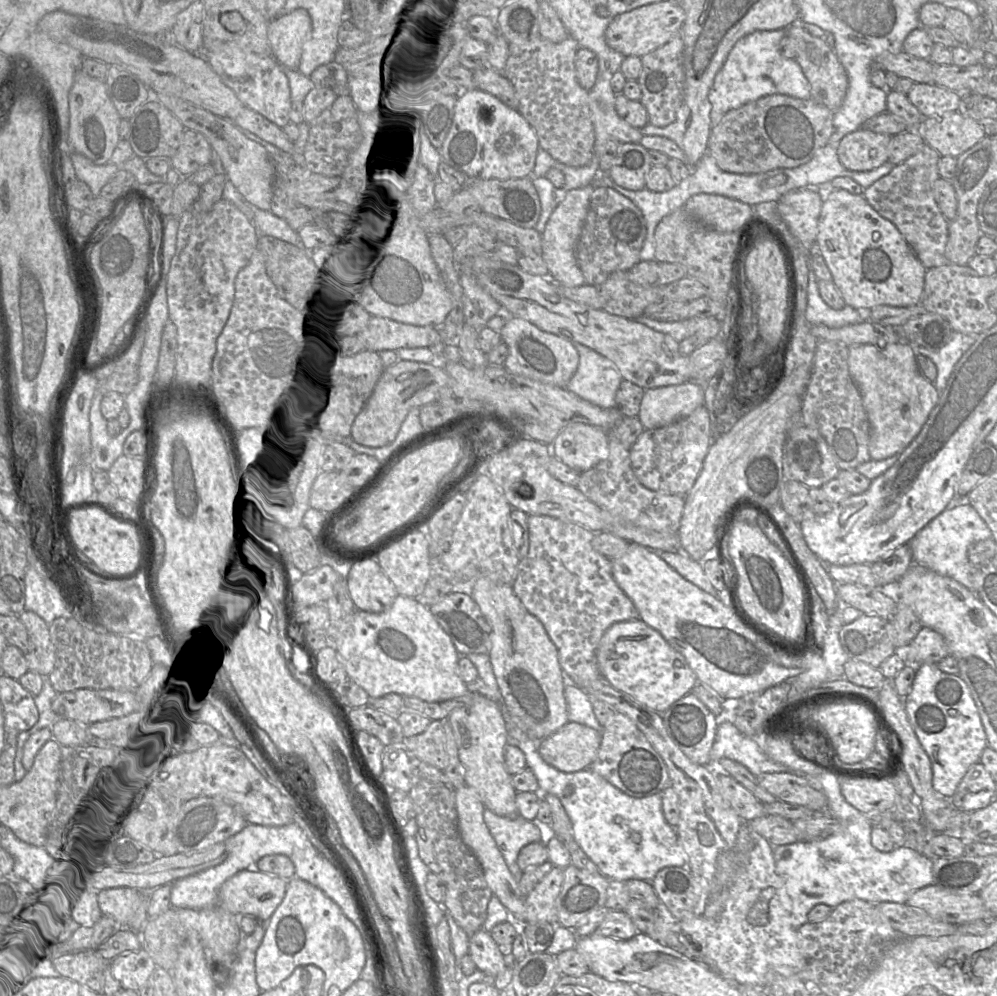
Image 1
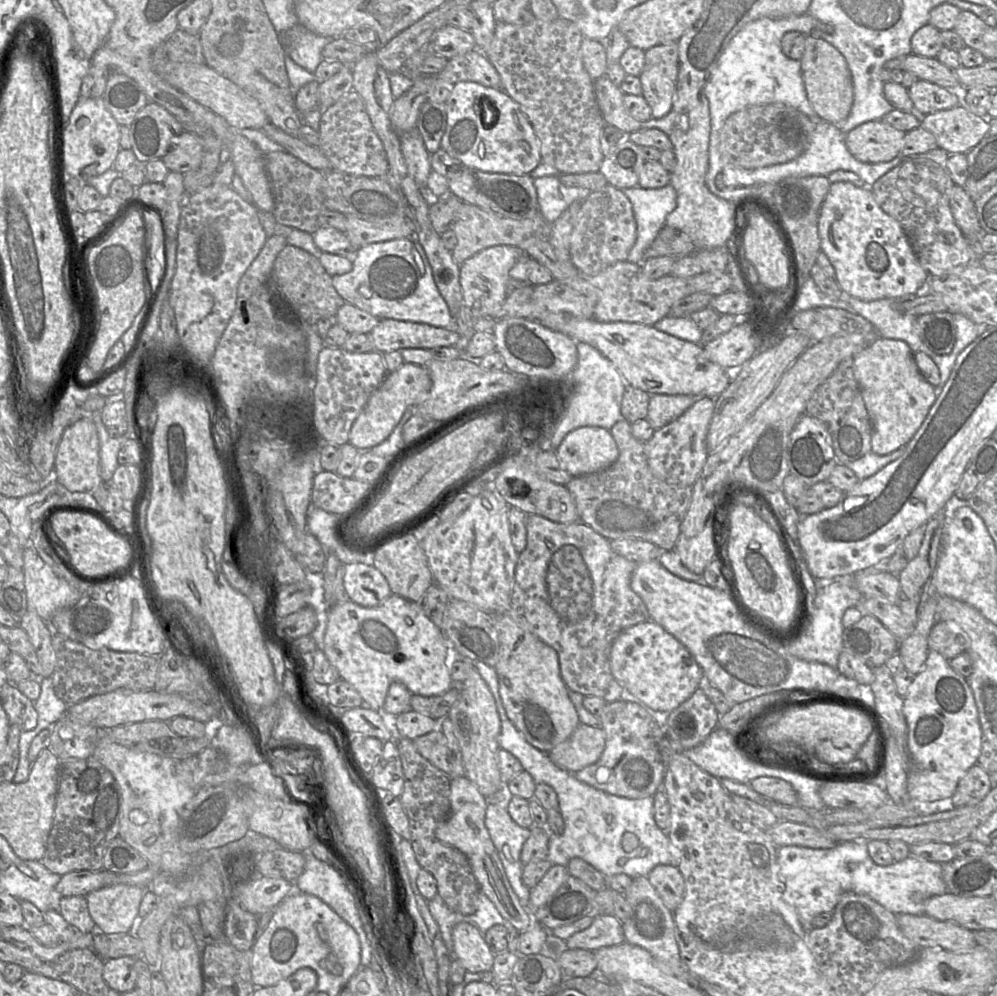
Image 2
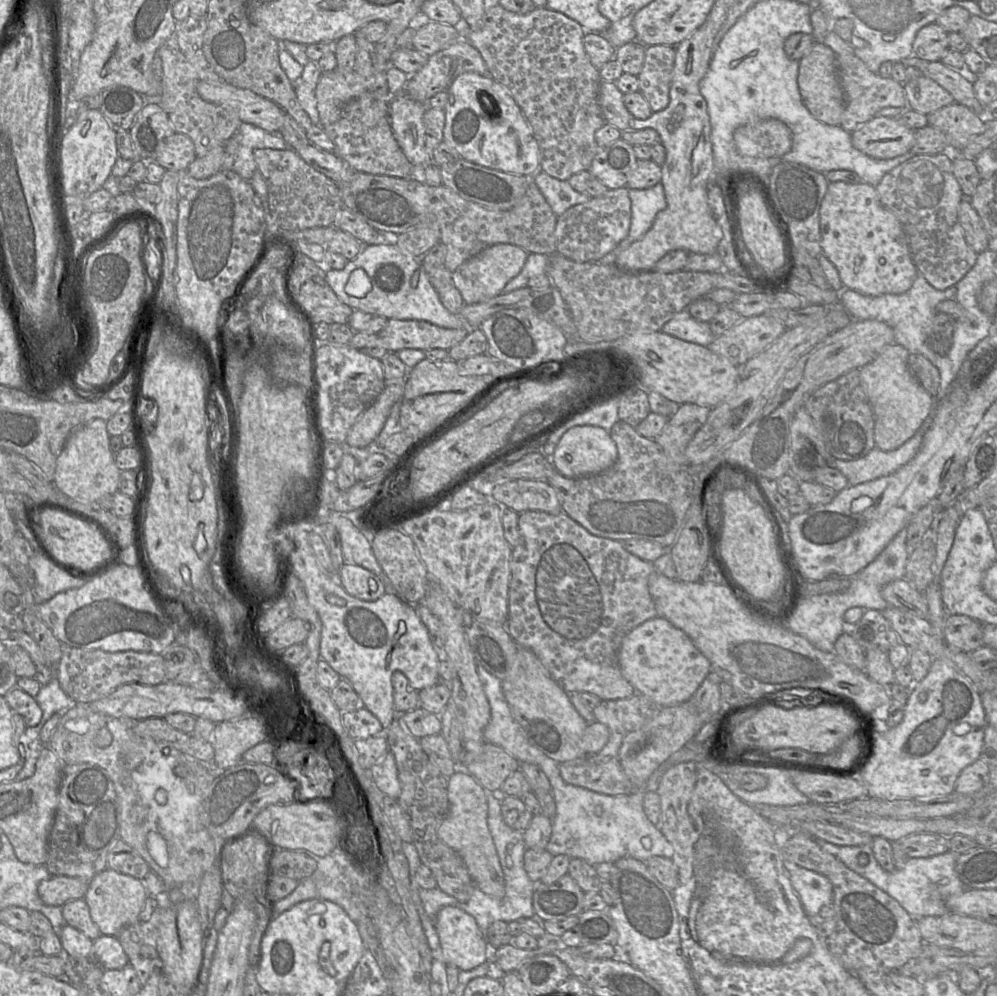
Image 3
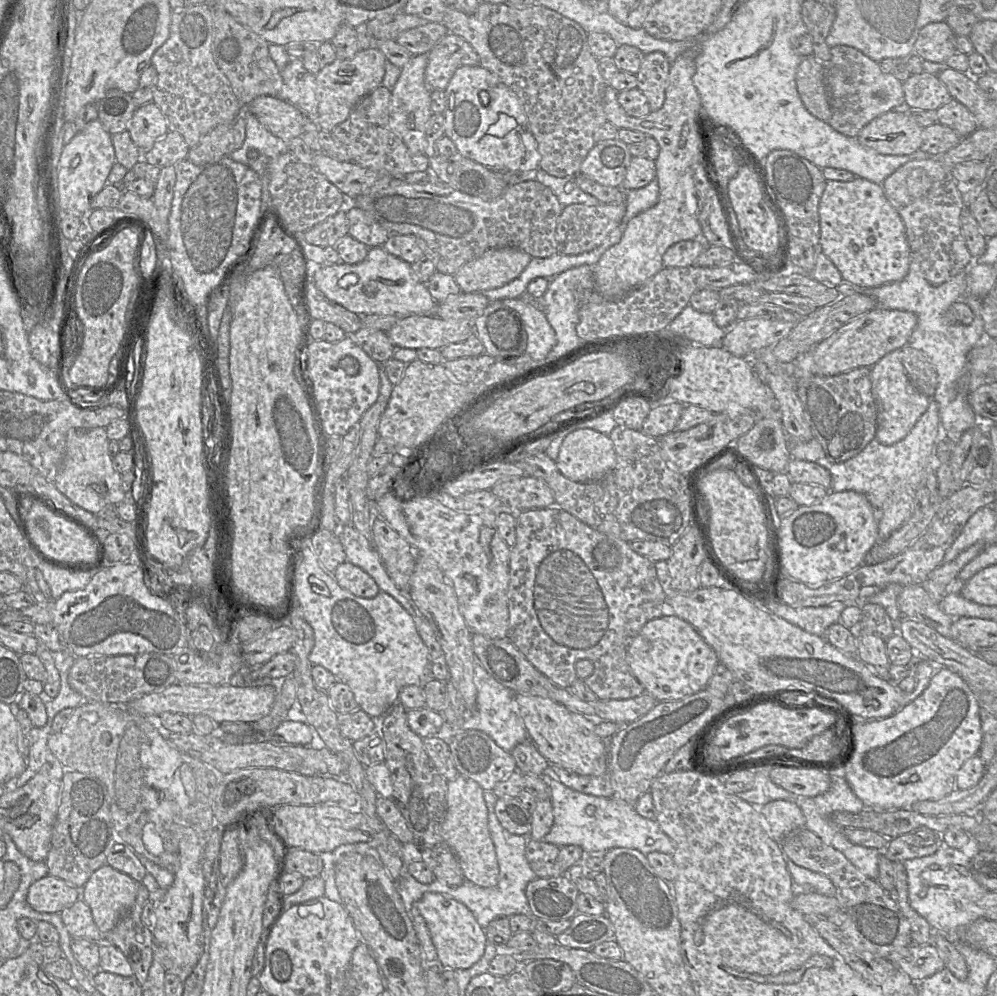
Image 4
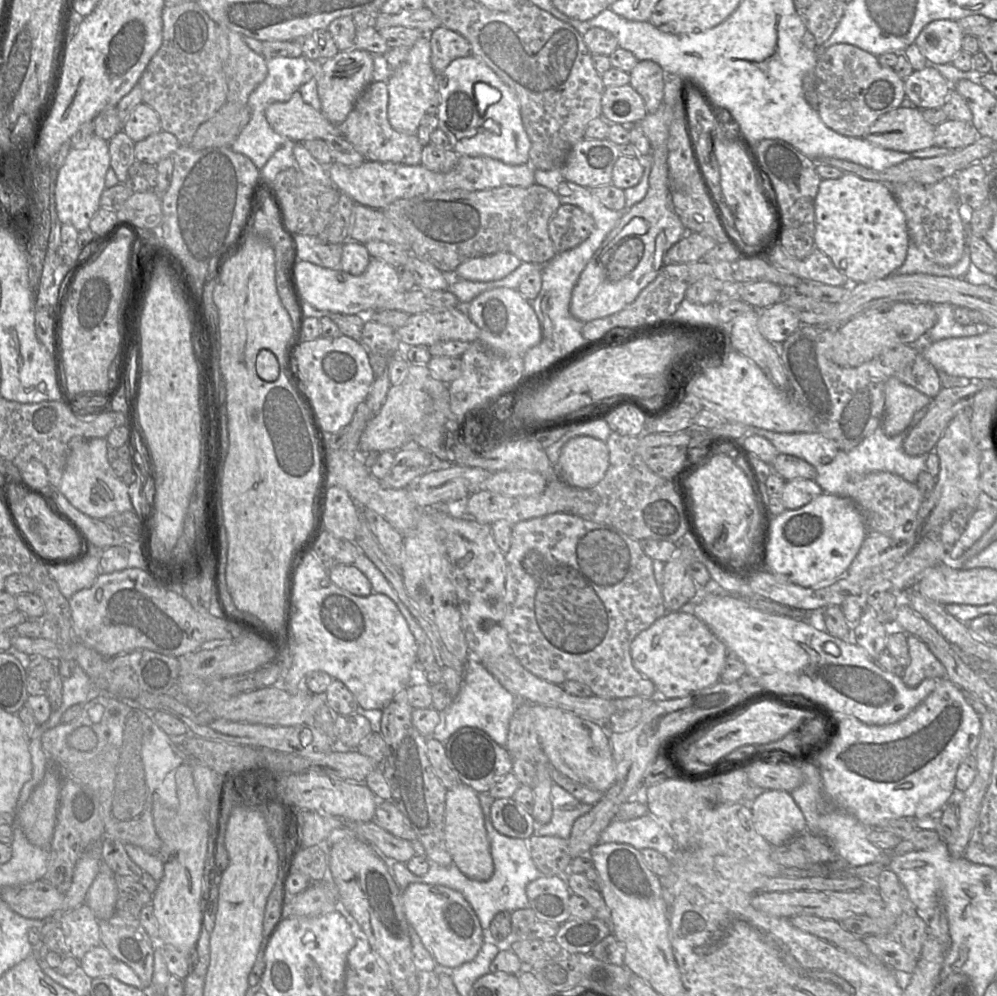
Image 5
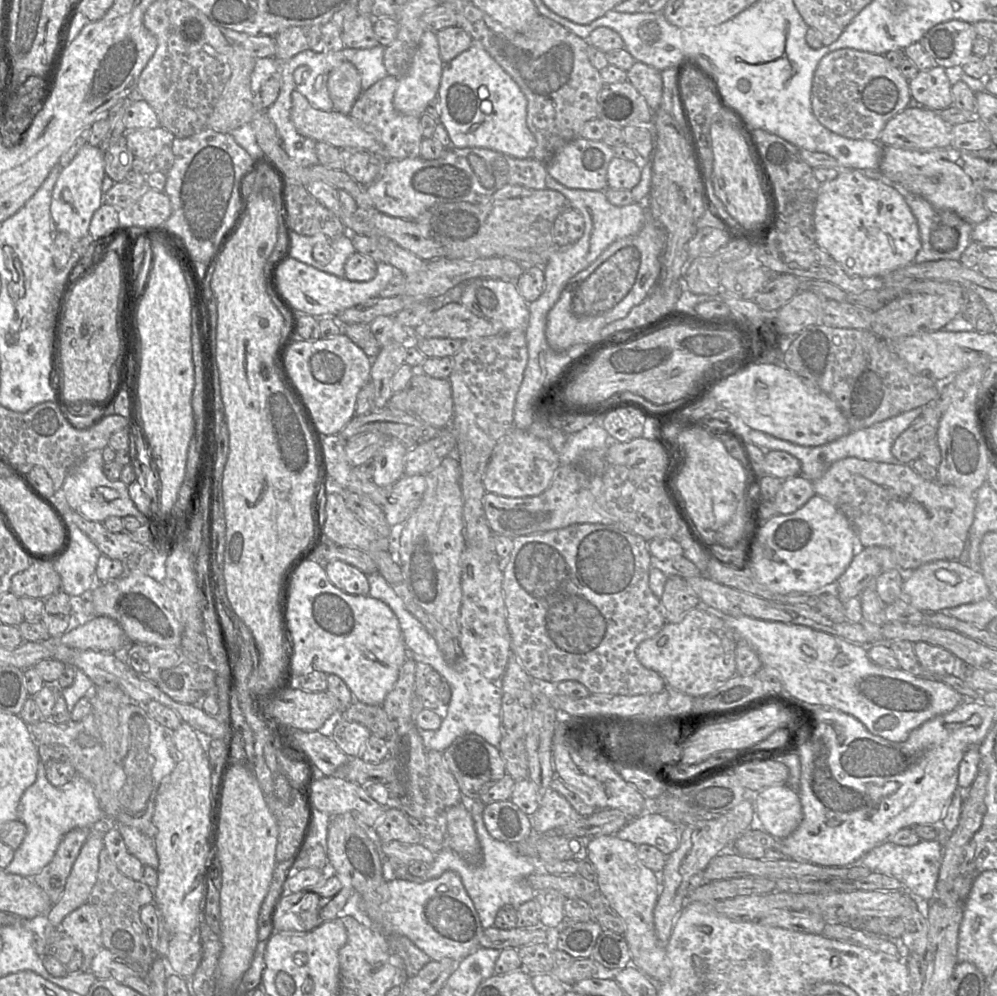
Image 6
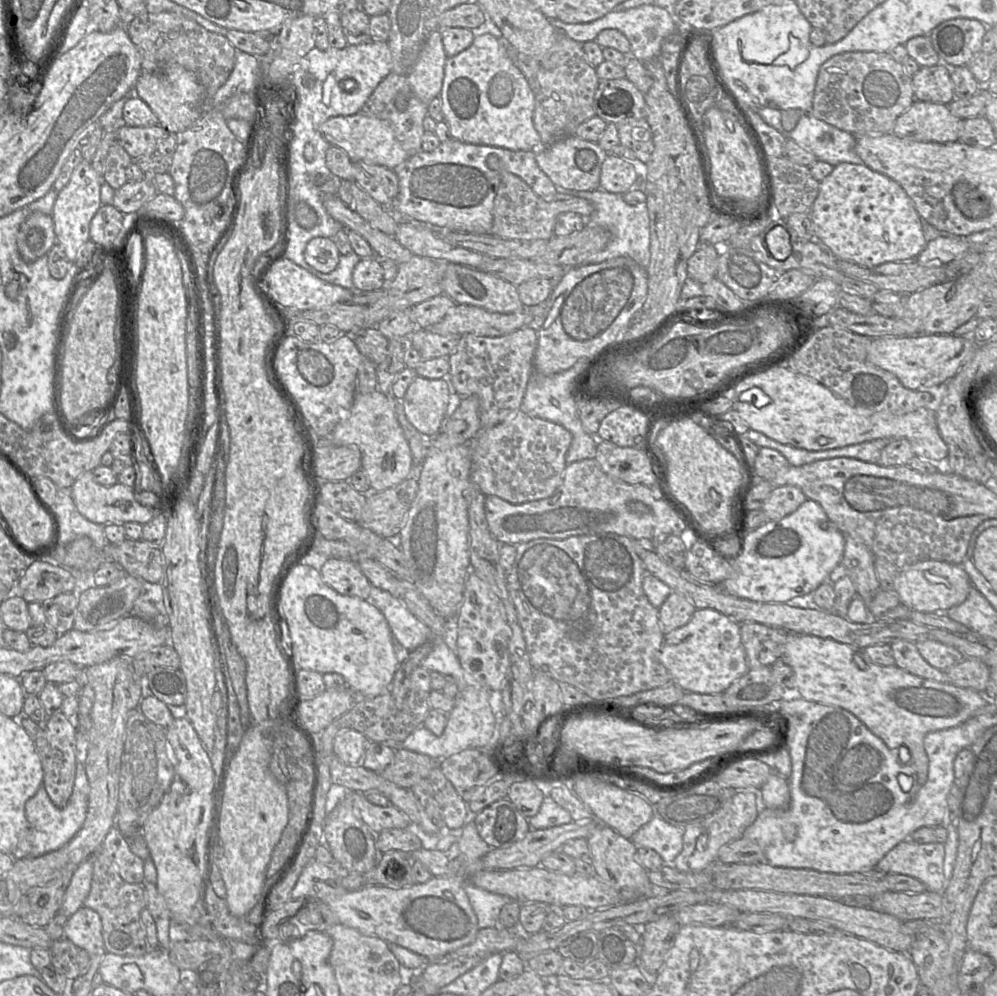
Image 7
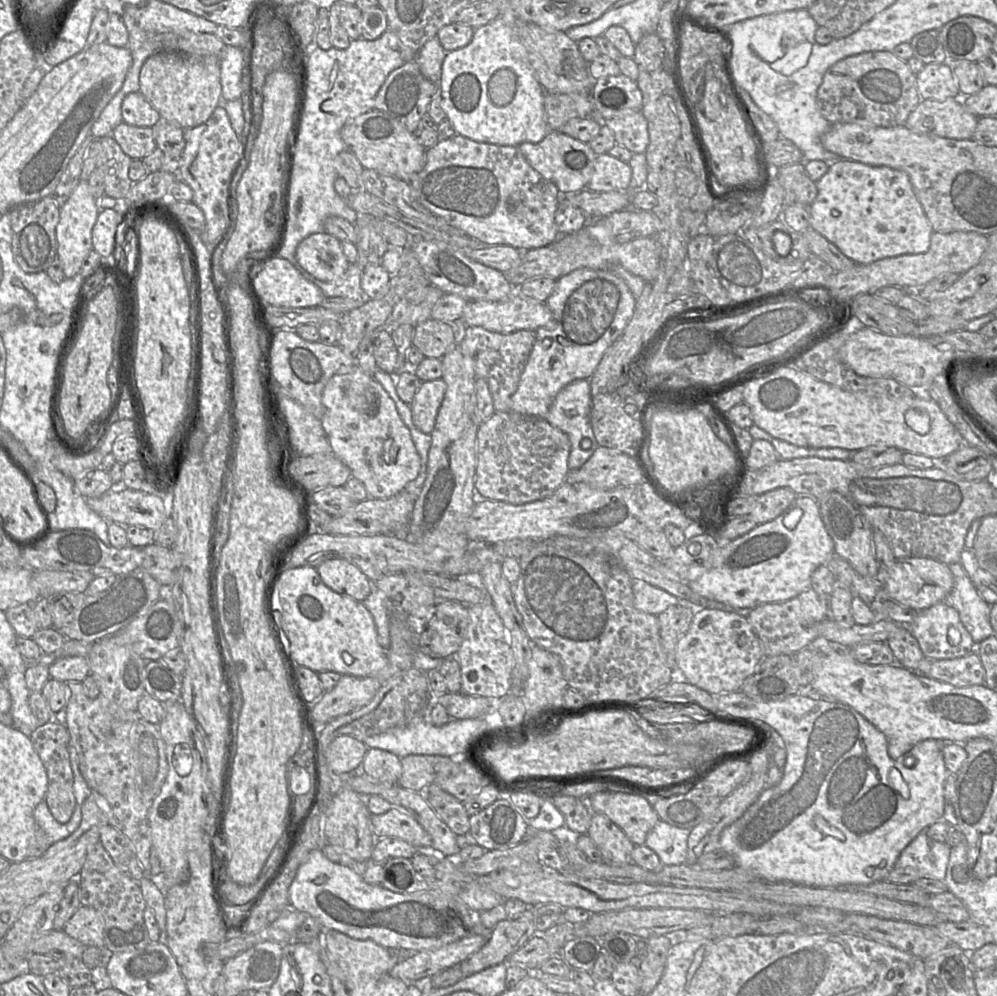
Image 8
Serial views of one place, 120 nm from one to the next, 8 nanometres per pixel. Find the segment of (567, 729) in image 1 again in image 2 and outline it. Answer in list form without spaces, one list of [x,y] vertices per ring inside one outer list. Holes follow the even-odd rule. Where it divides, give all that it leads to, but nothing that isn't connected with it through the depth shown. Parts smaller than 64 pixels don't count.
[[[580,723],[573,733],[548,754],[558,767],[575,773],[599,760],[606,745],[602,726]]]

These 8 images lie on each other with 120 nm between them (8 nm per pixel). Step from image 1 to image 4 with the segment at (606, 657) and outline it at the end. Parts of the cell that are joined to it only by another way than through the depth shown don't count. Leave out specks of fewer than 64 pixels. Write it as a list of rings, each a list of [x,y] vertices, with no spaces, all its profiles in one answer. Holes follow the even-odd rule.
[[[663,615],[648,621],[631,641],[627,661],[646,693],[658,701],[674,701],[705,689],[719,659],[715,651],[685,620]]]

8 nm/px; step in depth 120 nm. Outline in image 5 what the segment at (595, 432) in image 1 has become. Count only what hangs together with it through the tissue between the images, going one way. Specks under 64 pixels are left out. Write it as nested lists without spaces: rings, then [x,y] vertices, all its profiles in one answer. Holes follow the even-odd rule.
[[[590,436],[570,439],[557,463],[559,478],[576,488],[590,488],[600,482],[609,466],[606,442]]]

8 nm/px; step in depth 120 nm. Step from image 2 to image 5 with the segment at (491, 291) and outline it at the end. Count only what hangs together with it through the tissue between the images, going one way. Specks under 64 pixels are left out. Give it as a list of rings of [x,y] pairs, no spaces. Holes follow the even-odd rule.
[[[499,252],[466,260],[456,268],[458,279],[489,282],[502,279],[522,262],[513,254]]]

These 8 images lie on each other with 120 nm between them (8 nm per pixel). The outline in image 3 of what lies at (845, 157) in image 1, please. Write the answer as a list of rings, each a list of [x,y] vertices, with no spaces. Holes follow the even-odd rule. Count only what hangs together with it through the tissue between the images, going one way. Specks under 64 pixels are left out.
[[[874,117],[851,133],[852,145],[860,152],[881,160],[901,156],[909,152],[914,145],[913,129],[899,123],[894,117]]]

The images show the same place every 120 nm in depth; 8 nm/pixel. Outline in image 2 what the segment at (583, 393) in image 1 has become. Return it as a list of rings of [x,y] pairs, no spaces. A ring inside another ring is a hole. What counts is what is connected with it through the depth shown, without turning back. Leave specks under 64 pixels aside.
[[[573,342],[577,349],[577,364],[569,377],[556,383],[568,405],[552,430],[550,442],[553,451],[556,451],[564,437],[576,428],[594,426],[610,430],[616,422],[623,420],[620,413],[624,392],[623,376],[597,349],[585,342]]]

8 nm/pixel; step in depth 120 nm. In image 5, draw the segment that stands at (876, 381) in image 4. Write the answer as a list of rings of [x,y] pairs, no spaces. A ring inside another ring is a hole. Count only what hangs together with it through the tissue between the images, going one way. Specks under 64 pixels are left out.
[[[895,377],[886,381],[884,393],[885,408],[881,427],[889,437],[903,432],[911,423],[913,415],[923,407],[928,407],[932,400]]]

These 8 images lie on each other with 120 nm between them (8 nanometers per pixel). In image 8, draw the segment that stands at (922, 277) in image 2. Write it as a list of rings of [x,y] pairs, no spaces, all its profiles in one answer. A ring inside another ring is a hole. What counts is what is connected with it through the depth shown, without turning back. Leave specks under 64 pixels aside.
[[[840,159],[815,184],[817,195],[808,207],[809,226],[855,264],[929,249],[934,231],[906,172]]]

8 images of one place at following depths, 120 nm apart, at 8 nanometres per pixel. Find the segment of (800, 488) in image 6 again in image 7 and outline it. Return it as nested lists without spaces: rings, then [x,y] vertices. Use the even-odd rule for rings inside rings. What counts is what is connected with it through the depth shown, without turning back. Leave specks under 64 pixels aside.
[[[796,486],[774,487],[761,510],[766,514],[768,520],[781,520],[796,511],[806,500],[807,497]]]

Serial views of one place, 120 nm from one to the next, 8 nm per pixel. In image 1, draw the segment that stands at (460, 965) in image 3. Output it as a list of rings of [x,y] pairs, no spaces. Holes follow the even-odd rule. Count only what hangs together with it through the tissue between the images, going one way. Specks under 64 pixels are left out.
[[[482,928],[469,935],[469,955],[476,968],[496,976],[507,966],[507,958],[501,953],[489,932]]]

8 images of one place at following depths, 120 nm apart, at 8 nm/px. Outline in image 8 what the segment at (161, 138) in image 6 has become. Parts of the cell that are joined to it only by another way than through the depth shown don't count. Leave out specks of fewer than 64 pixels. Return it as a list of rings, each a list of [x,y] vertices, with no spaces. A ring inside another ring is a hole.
[[[122,122],[111,136],[132,160],[142,160],[157,148],[153,127],[136,127]]]

